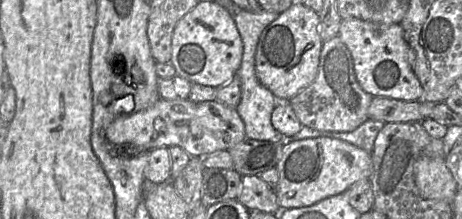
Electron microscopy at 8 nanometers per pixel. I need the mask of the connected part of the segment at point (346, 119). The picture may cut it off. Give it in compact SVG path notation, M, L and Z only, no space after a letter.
M339 35L324 41L315 80L289 101L303 126L331 132L351 132L368 120L372 96L359 85L352 55Z

